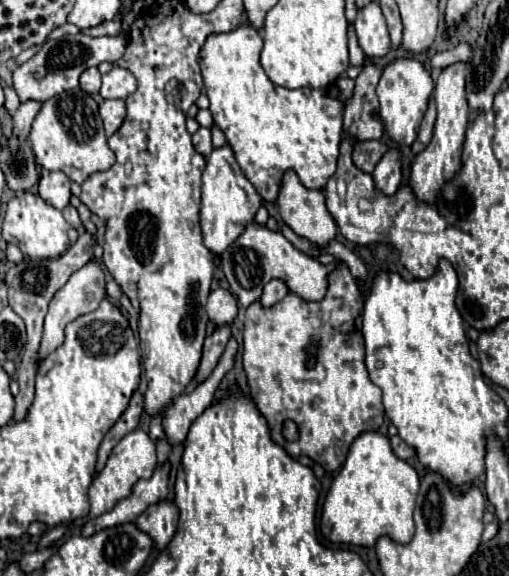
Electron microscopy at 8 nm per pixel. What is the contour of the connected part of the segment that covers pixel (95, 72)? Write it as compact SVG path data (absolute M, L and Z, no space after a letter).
M89 67L83 75L81 75L81 89L87 91L89 95L97 95L101 89L101 73L97 67Z

